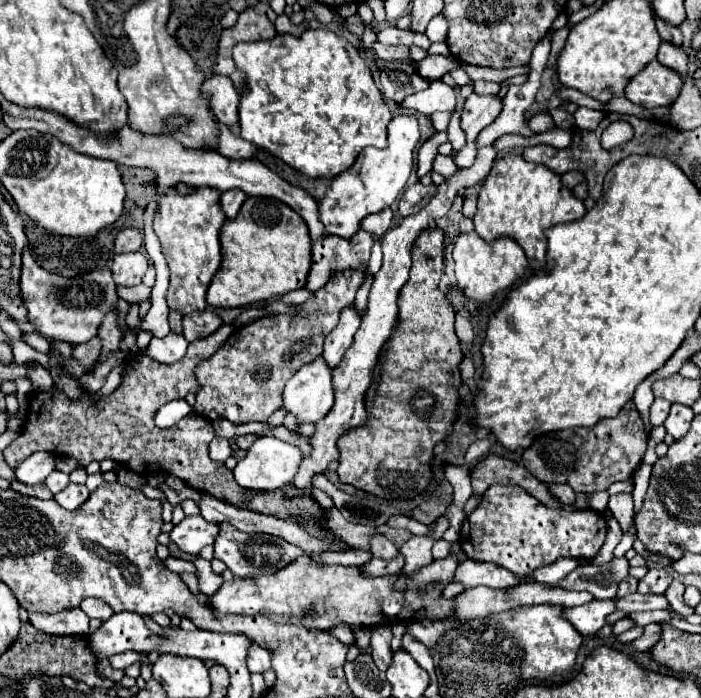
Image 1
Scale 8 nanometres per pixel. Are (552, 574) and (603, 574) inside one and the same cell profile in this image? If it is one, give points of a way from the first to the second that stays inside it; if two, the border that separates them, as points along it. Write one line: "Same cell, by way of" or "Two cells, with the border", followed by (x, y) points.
Two cells, with the border (555, 586), (568, 573), (579, 567), (579, 564)

